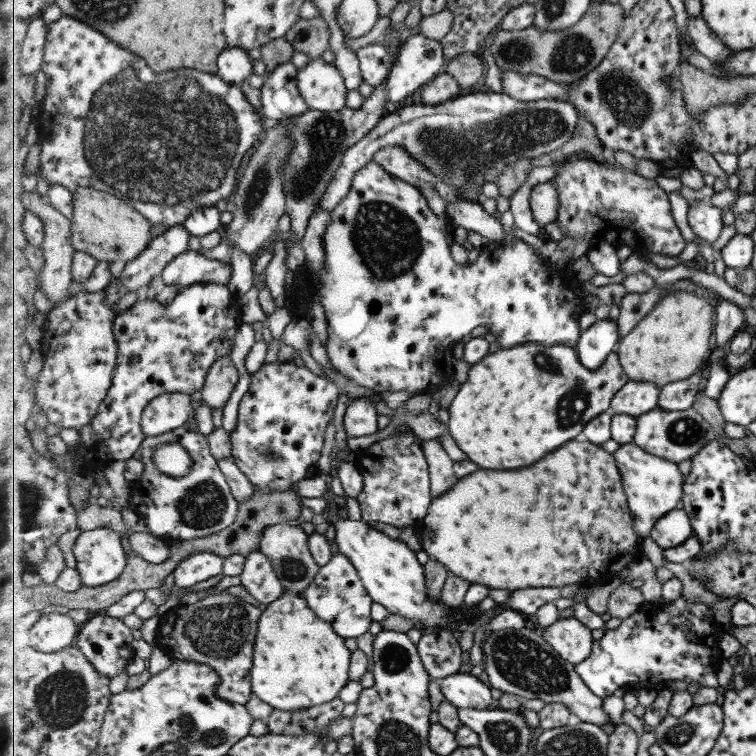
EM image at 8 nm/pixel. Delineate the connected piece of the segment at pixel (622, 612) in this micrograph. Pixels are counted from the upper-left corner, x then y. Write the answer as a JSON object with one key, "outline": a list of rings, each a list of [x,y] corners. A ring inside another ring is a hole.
{"outline":[[[622,578],[619,588],[615,588],[611,594],[608,607],[611,616],[624,621],[637,614],[646,603],[640,588],[633,588],[629,580]]]}

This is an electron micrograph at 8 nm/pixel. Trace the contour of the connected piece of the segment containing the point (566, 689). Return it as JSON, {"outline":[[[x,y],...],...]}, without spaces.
{"outline":[[[531,622],[520,632],[492,631],[483,645],[485,659],[484,678],[501,693],[511,693],[522,698],[539,699],[546,703],[563,703],[582,722],[601,725],[611,724],[611,716],[605,712],[604,698],[597,696],[581,679],[574,664],[565,660],[553,645],[545,640],[541,630]]]}

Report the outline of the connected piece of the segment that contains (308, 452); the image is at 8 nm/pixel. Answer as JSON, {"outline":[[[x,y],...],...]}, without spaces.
{"outline":[[[293,362],[267,363],[252,375],[249,391],[242,398],[238,426],[231,433],[233,460],[246,478],[263,491],[293,490],[293,484],[314,475],[321,450],[325,446],[325,430],[333,421],[339,400],[339,388],[329,378],[314,374]]]}

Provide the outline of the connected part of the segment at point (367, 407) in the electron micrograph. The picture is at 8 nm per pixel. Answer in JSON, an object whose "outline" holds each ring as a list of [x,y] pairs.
{"outline":[[[369,397],[352,400],[344,414],[343,426],[347,435],[360,437],[379,432],[380,413],[376,404]]]}

